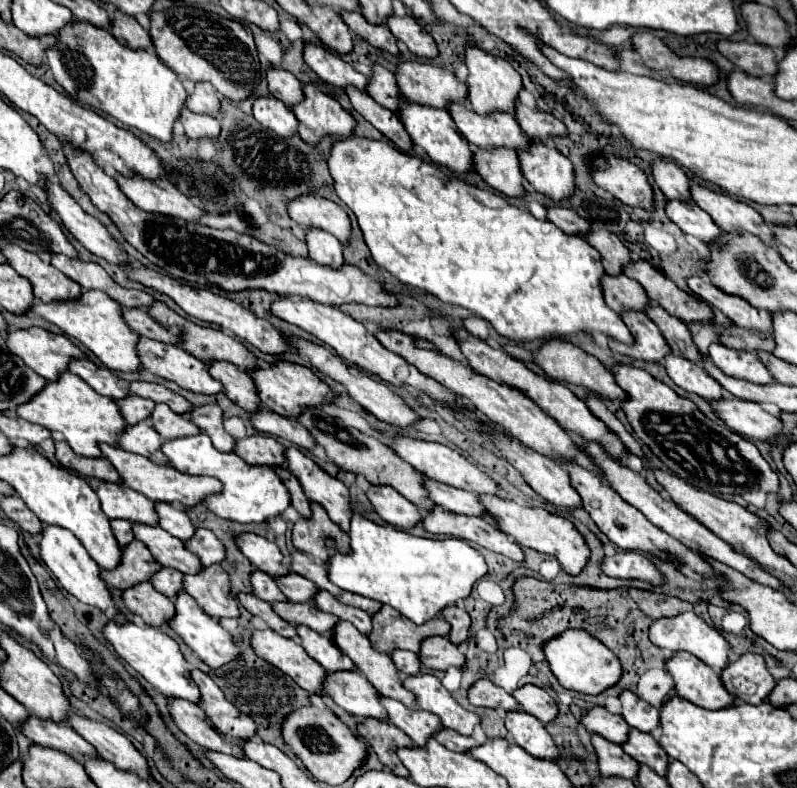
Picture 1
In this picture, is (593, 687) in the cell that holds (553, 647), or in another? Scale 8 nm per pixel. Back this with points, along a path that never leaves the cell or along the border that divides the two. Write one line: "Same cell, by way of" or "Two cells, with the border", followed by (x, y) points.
Same cell, by way of (567, 671)

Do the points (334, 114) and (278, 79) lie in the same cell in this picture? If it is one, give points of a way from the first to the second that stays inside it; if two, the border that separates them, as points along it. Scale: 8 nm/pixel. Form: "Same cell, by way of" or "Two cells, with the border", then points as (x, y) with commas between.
Two cells, with the border (293, 109), (293, 106), (296, 106), (297, 104), (299, 104), (299, 102), (303, 101), (304, 85)

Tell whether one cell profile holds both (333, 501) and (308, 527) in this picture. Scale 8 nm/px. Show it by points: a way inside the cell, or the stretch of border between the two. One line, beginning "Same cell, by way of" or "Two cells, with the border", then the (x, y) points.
Two cells, with the border (310, 501), (317, 502), (317, 504), (326, 508), (331, 520), (345, 532), (348, 532)

